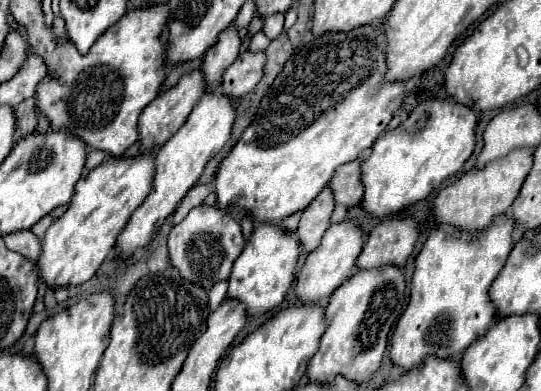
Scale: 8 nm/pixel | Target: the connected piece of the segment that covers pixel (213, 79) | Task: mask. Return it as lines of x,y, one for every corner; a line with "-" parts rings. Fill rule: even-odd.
231,24
219,34
219,40
207,50
205,62
201,66
209,82
207,90
211,90
221,80
227,64
231,64
231,60
235,60
235,56
239,54
239,46
241,46
239,28

